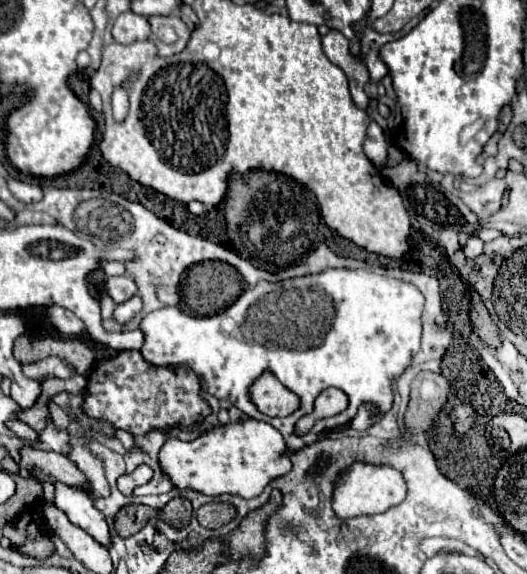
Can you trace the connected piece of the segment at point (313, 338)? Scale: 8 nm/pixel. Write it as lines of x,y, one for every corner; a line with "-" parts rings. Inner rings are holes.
340,267
340,269
324,269
320,273
314,273
314,275
302,275
302,277
294,277
294,279
286,279
286,281
278,281
278,283
270,283
270,281
260,281
256,287
248,287
232,305
228,305
222,313
216,313
212,317
190,317
186,313
182,313
178,307
164,307
164,309
158,309
158,311
152,311
148,317
142,319
140,323
140,329
144,331
144,347
140,349
140,353
144,355
144,359
156,367
160,365
166,365
166,367
182,367
182,369
188,369
192,373
196,373
200,377
200,383
202,383
202,389
216,395
218,399
226,399
230,401
232,405
236,405
242,413
246,413
248,417
252,419
260,419
260,421
266,421
266,423
272,423
286,439
286,447
290,453
298,453
300,449
304,449
306,445
314,443
326,429
336,429
336,427
342,427
346,423
350,423
354,419
354,415
358,413
358,407
364,405
364,403
370,403
374,405
374,411
376,413
382,413
386,415
390,409
392,409
392,403
394,403
394,379
398,379
406,369
408,365
412,363
412,357
416,353
416,349
420,349
420,339
422,339
422,309
424,309
424,295
420,293
420,289
412,283
406,283
406,281
400,281
400,279
394,279
394,277
386,277
386,275
376,275
372,271
364,271
364,269
346,269
346,267
-
266,371
274,371
274,375
286,385
286,389
290,389
294,395
298,395
300,399
300,409
296,409
290,417
268,417
264,413
260,413
254,403
248,399
248,387
-
328,387
336,387
336,389
342,389
348,397
348,409
334,415
334,417
326,417
326,419
320,419
312,431
304,437
298,437
292,433
292,427
294,423
306,415
306,413
312,413
314,409
314,401
316,397
328,389

